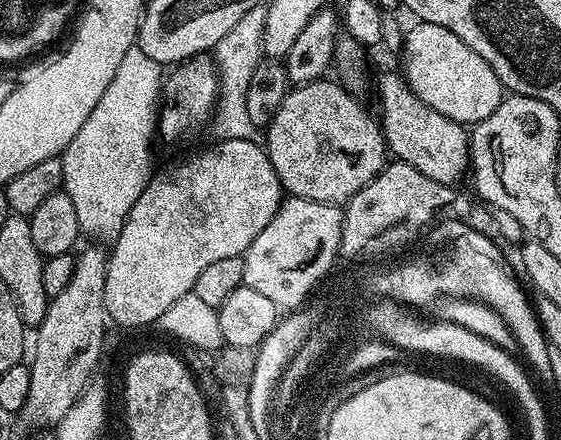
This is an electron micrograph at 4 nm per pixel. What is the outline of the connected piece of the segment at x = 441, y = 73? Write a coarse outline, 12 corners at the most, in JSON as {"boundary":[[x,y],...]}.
{"boundary":[[449,28],[406,31],[401,73],[449,120],[503,103],[493,68]]}

